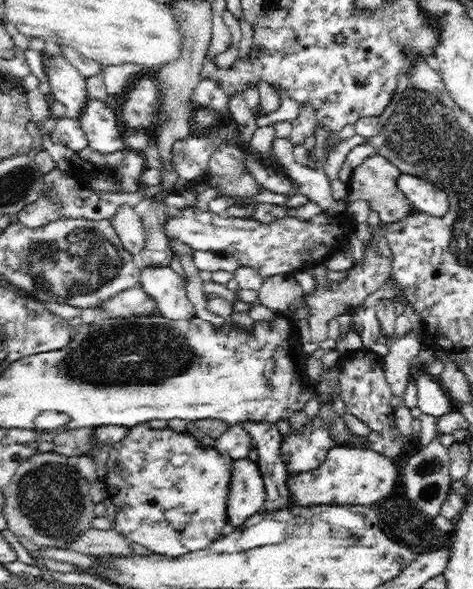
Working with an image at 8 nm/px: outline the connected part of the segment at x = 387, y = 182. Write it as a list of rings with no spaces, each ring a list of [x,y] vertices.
[[[378,154],[369,157],[359,168],[355,169],[355,176],[349,185],[348,201],[364,199],[364,201],[368,201],[371,209],[378,211],[382,221],[389,224],[401,222],[402,219],[416,211],[410,198],[398,185],[399,177],[403,175],[403,171],[387,157]]]

